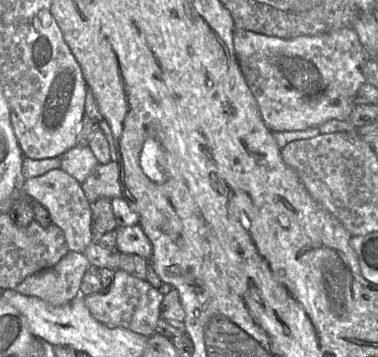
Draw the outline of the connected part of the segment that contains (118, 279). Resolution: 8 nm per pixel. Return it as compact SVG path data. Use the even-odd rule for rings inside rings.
M117 269L111 286L99 293L84 296L84 302L91 315L104 325L110 328L123 327L149 337L155 333L157 322L161 318L160 305L163 298L164 295L147 280Z

